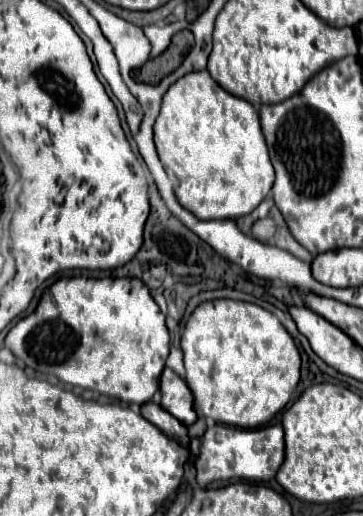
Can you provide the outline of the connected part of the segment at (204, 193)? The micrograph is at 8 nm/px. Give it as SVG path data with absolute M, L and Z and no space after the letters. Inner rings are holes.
M194 71L170 85L168 93L162 97L162 109L154 123L154 145L172 181L176 199L198 219L236 219L248 215L260 205L274 183L274 169L268 159L256 107L226 93L208 71Z

